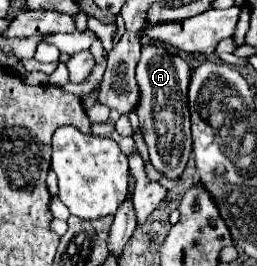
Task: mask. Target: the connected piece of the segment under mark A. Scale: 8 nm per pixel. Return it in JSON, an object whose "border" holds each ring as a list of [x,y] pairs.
{"border":[[[150,43],[142,47],[142,57],[136,67],[136,81],[140,87],[136,115],[140,117],[140,129],[148,143],[150,161],[168,179],[176,179],[182,175],[192,149],[190,113],[188,113],[188,99],[186,99],[190,67],[180,55],[166,51],[164,45]]]}

